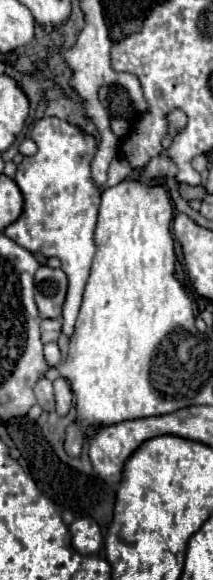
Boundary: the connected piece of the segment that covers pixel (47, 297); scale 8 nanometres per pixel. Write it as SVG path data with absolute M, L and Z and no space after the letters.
M40 266L40 270L36 270L34 276L34 286L40 318L60 318L68 286L66 274L60 268Z

